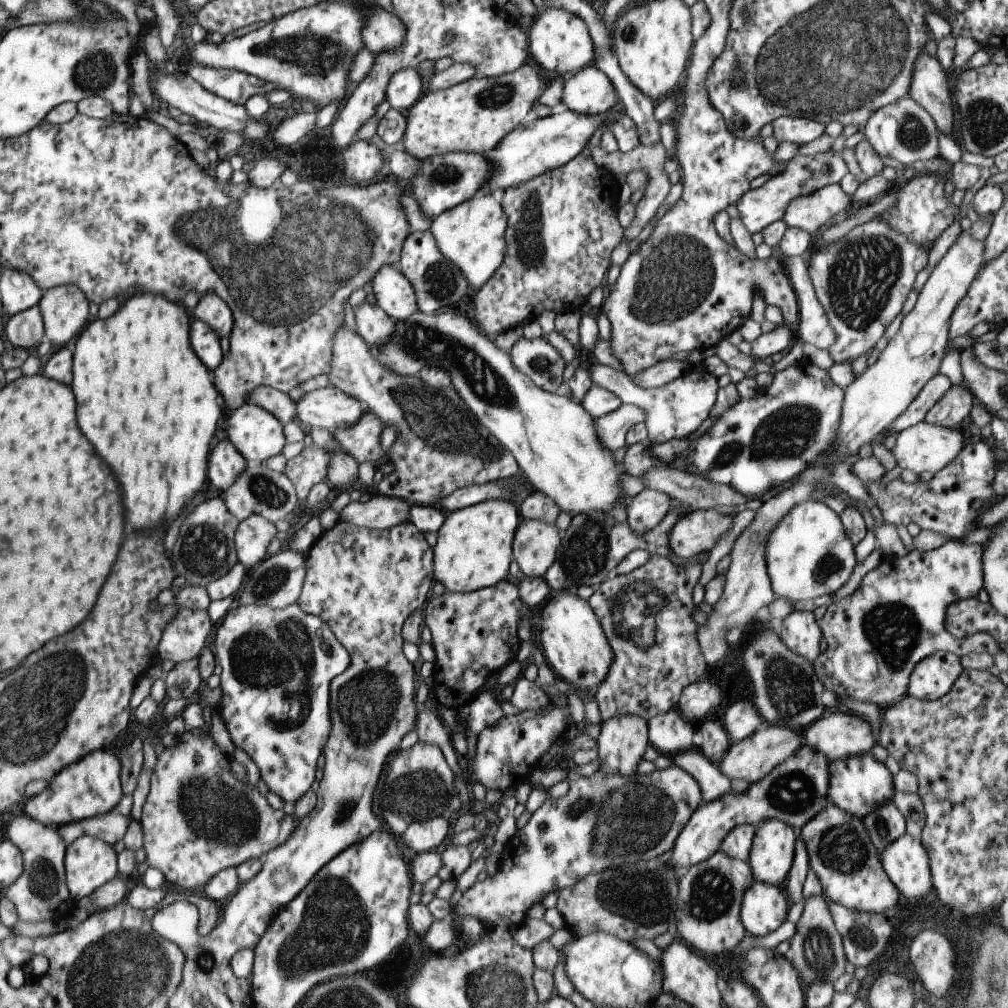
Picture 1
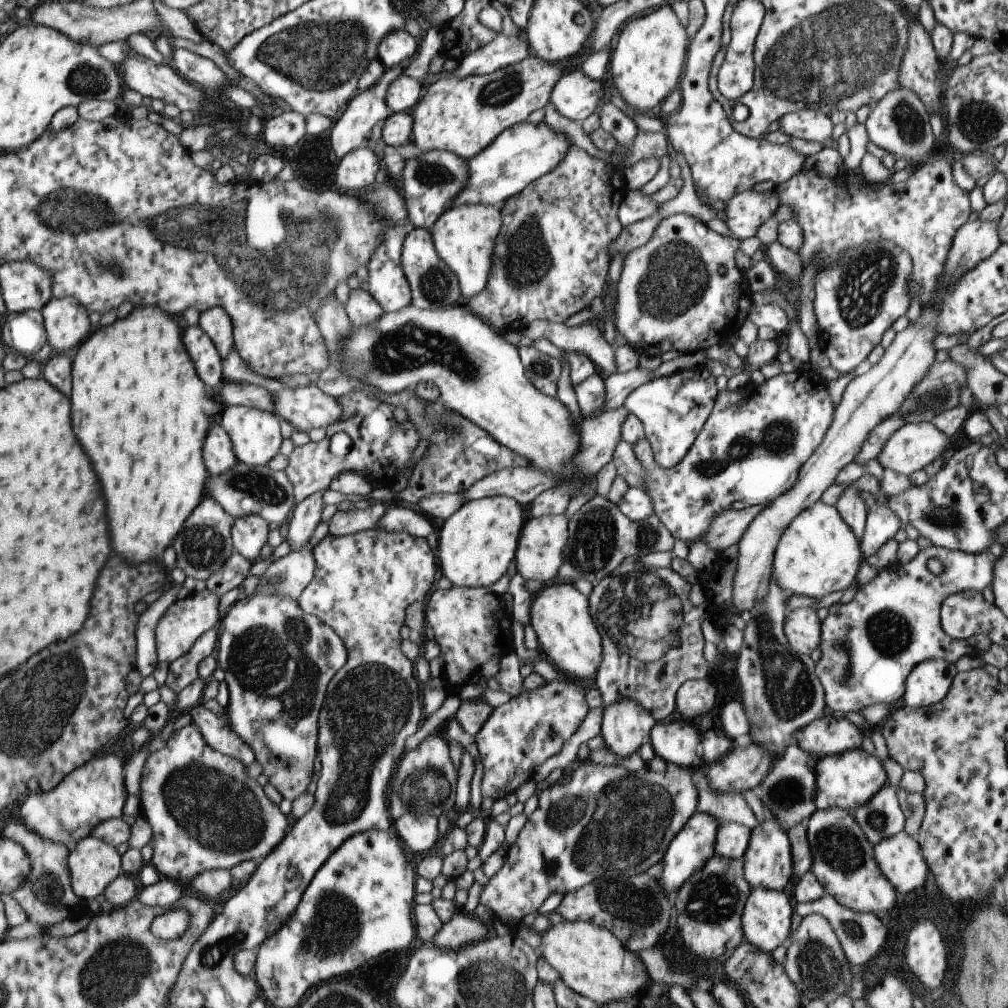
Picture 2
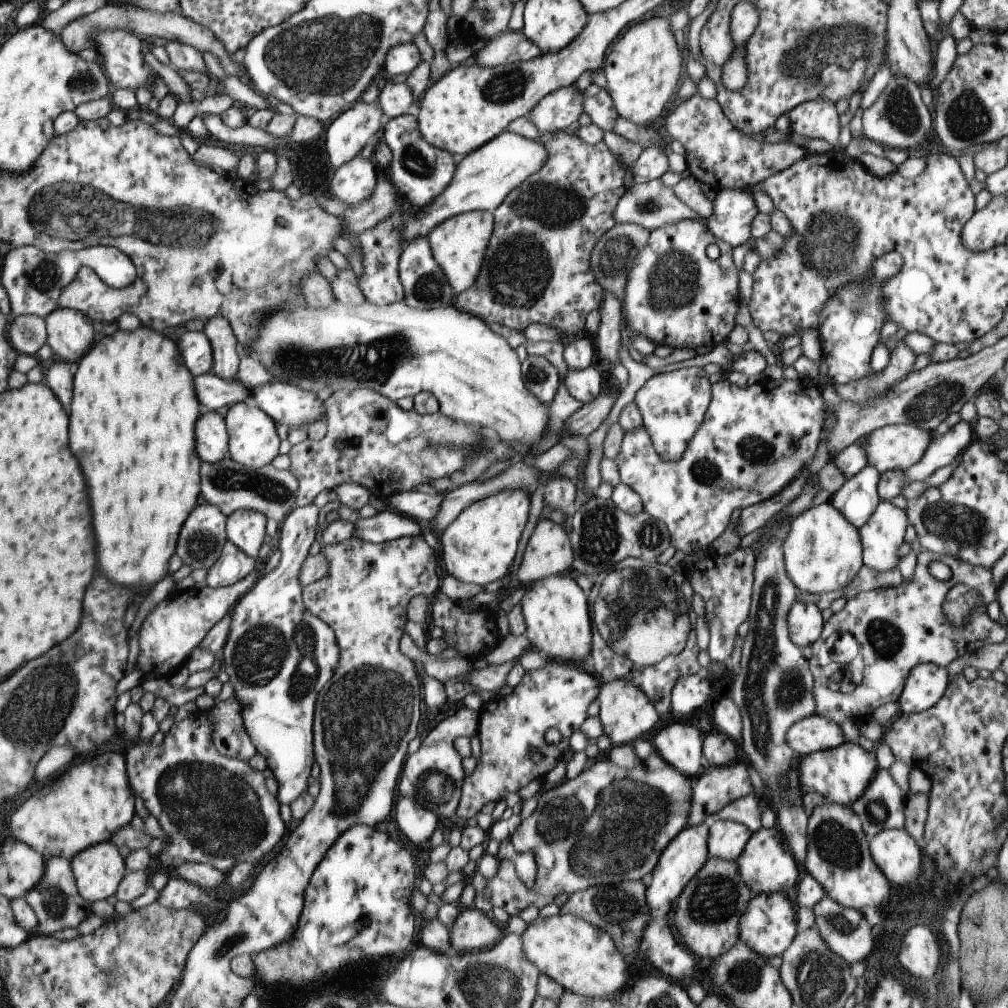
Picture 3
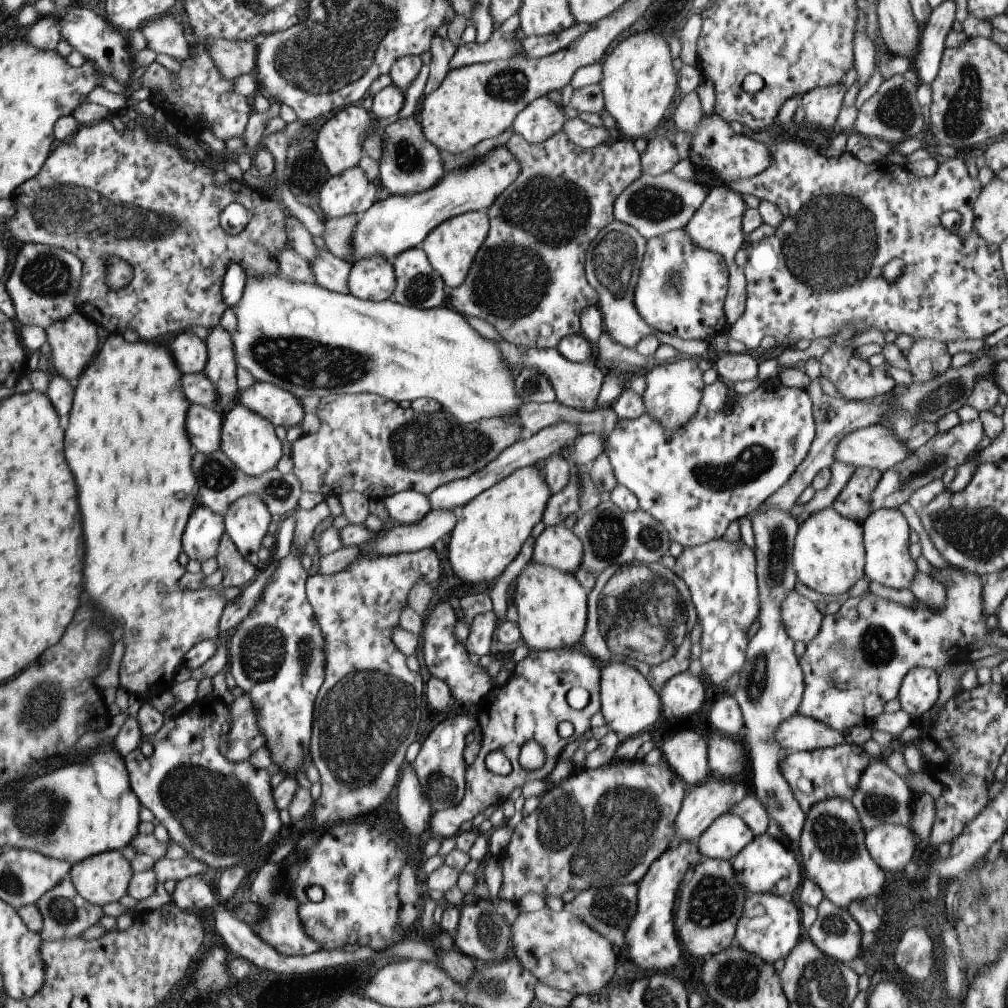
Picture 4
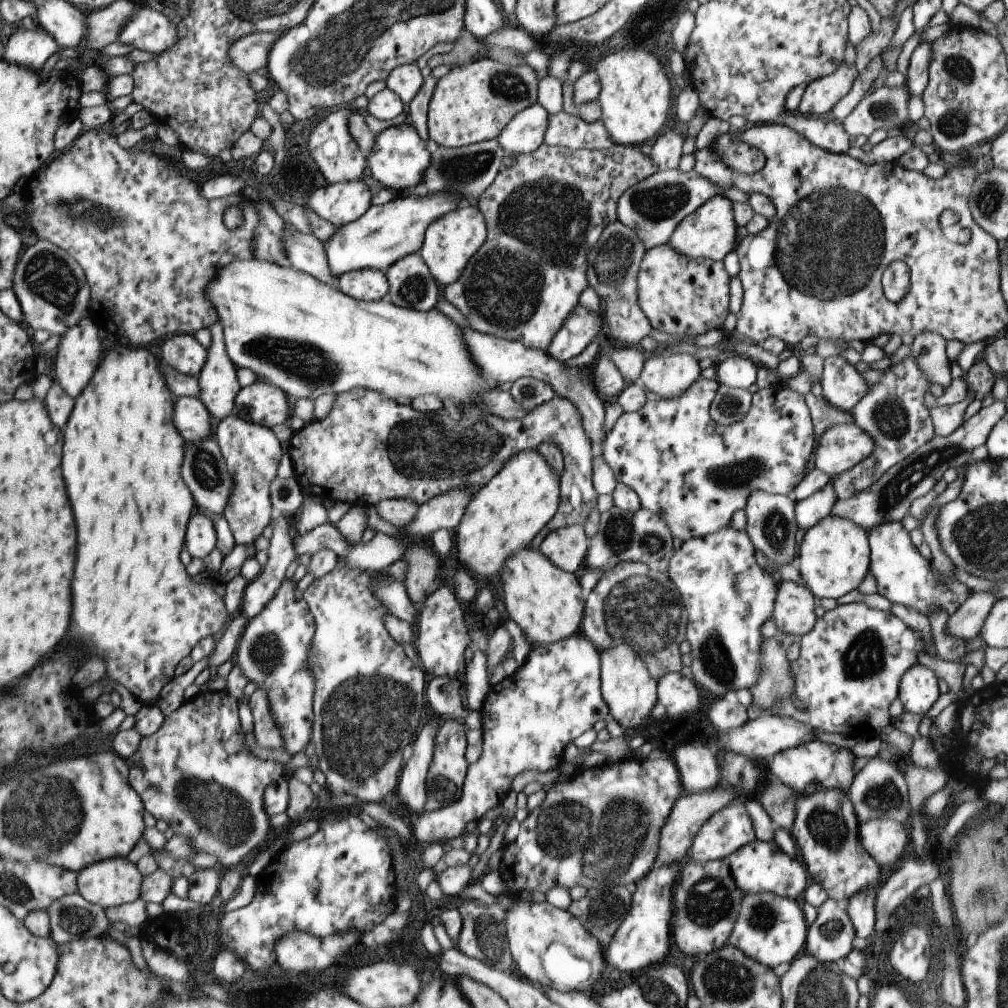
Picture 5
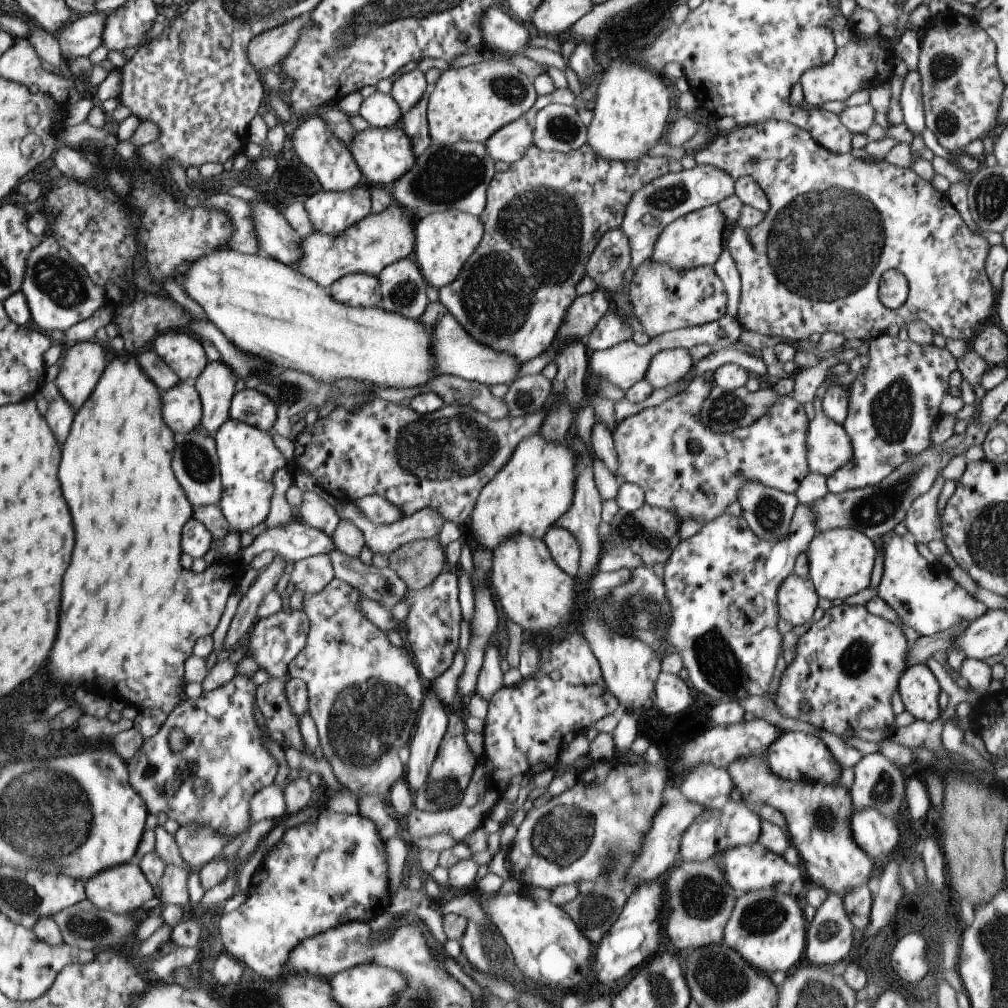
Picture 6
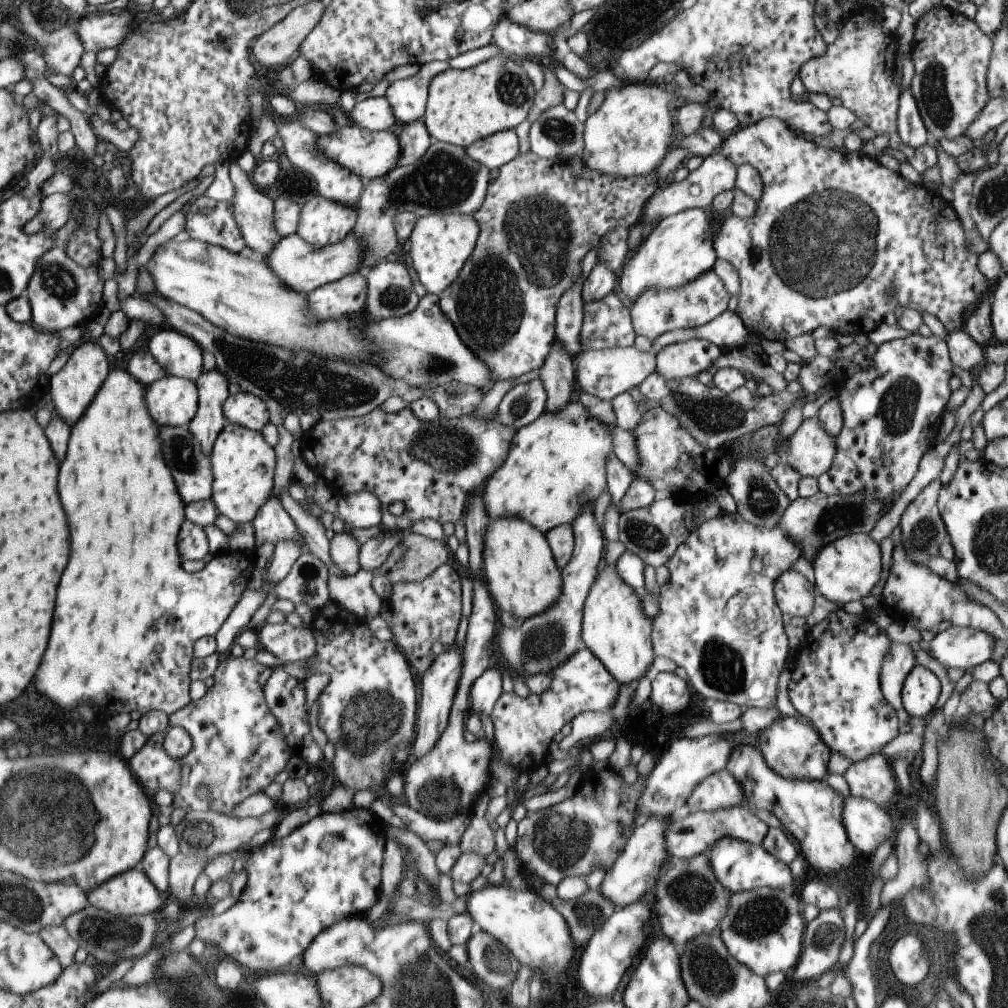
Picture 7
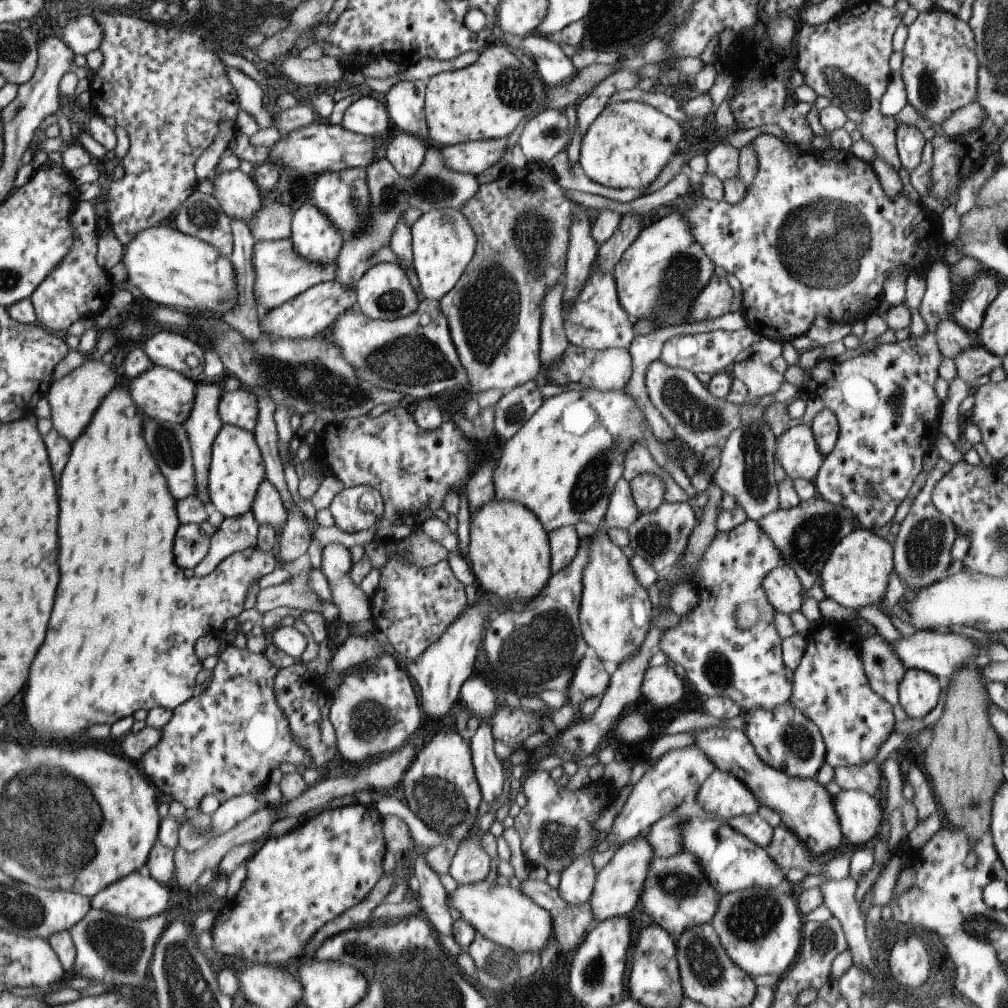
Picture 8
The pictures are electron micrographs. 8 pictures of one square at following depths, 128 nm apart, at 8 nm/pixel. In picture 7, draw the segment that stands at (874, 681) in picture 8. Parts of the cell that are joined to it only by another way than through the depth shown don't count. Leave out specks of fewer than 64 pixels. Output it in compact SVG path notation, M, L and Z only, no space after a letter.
M893 642L882 663L880 680L884 698L896 709L903 709L902 687L906 675L916 666L910 643Z

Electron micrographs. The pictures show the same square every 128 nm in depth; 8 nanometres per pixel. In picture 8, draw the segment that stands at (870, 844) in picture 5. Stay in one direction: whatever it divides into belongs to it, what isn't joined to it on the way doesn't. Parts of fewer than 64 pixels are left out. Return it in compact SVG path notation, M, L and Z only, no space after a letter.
M842 790L833 801L847 844L866 846L879 836L884 812L874 796L864 791Z

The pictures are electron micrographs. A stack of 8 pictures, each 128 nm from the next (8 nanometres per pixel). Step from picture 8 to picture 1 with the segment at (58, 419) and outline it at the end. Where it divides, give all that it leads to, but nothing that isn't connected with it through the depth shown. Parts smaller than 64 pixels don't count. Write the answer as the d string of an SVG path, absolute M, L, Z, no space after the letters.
M70 283L43 291L38 306L45 326L45 338L58 346L74 340L90 318L86 295Z

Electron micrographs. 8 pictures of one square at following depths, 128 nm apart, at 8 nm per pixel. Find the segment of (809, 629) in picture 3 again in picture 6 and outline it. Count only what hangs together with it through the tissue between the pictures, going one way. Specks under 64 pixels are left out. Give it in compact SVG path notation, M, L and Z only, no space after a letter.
M794 573L782 581L777 594L778 616L792 626L808 624L818 608L819 594L814 583L807 577Z

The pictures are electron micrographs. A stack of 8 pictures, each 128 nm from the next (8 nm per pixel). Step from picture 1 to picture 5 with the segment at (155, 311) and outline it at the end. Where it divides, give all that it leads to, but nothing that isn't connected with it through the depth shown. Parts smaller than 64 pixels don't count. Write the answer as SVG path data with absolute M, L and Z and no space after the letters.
M114 346L110 348L104 358L101 358L100 366L94 372L90 384L82 389L75 398L72 416L64 430L64 458L62 458L62 474L66 480L70 504L76 518L78 528L78 556L76 556L76 572L72 580L72 626L70 636L78 642L82 642L92 654L104 656L108 664L108 676L122 684L141 703L154 703L158 700L162 688L174 677L174 670L178 662L188 656L191 650L204 637L214 636L220 633L228 623L229 612L223 599L214 592L209 585L195 584L186 574L184 564L180 562L180 552L184 546L184 532L186 524L192 516L194 500L190 490L186 488L182 480L182 458L184 458L184 440L174 428L172 422L172 408L174 408L174 395L166 388L166 382L162 378L162 372L158 368L158 358L148 352L146 348L128 348L128 346Z

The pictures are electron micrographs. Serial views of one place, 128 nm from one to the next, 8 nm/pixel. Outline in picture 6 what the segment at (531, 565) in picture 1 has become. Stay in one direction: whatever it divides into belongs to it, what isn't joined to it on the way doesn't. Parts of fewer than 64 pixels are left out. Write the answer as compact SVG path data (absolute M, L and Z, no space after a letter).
M552 527L544 535L543 541L556 564L566 574L575 578L581 566L581 546L577 538L574 538L574 535L568 530Z

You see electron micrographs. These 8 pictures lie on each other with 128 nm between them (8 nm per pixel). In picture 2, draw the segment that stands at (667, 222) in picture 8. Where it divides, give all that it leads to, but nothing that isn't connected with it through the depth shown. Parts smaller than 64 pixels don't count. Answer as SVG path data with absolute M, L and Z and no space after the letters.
M754 189L741 192L726 202L727 226L736 239L750 238L766 220L775 216L780 205L774 189L765 193Z

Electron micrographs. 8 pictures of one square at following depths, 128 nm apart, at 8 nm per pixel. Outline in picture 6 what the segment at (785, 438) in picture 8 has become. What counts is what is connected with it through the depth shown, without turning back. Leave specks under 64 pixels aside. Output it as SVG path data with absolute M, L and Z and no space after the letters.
M814 398L815 417L807 432L807 463L810 473L834 474L853 458L853 442L843 427L828 418L820 398Z

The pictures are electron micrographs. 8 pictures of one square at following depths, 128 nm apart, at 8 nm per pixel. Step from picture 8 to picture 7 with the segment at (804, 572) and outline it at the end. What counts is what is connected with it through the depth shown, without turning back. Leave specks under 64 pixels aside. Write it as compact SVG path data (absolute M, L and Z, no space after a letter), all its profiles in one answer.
M818 491L808 498L798 497L790 503L784 511L779 526L787 532L797 545L801 546L805 557L811 564L815 560L815 554L828 543L835 542L837 538L850 533L866 533L870 531L882 516L892 506L887 505L882 499L876 498L870 493L854 493L851 495L827 495Z

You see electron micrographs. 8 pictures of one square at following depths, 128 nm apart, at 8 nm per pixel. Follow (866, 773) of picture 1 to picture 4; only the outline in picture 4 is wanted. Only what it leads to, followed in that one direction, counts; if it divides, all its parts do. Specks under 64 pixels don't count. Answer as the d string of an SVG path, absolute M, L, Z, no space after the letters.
M844 742L833 747L790 752L781 764L781 771L793 790L794 798L797 798L801 809L808 814L811 806L830 797L842 797L850 801L862 773L872 759L873 757L866 753L863 747Z

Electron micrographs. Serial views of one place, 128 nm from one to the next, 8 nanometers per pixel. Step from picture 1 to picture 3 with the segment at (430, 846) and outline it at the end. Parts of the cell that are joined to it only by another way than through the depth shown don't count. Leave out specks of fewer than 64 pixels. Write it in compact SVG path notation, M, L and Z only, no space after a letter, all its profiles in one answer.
M404 797L396 804L398 828L414 844L424 844L431 840L432 834L441 822L434 811L419 805L412 797Z

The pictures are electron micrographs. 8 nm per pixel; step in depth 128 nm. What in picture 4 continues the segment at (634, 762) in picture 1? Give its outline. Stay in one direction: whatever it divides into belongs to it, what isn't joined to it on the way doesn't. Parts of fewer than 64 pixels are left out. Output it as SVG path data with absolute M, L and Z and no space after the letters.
M612 660L602 667L599 697L605 724L618 735L622 743L626 738L636 737L636 734L640 734L660 718L662 703L659 694L652 689L640 671L624 663Z

